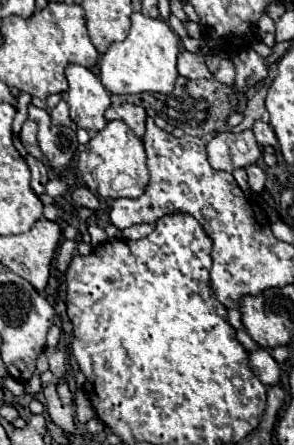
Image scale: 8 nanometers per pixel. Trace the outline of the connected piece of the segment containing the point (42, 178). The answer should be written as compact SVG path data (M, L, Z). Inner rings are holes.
M27 155L25 161L27 161L29 169L31 169L31 187L33 187L33 191L35 191L37 195L45 193L45 183L49 181L49 171L47 171L47 167L43 165L43 161L39 161L39 159L31 157L31 155Z

